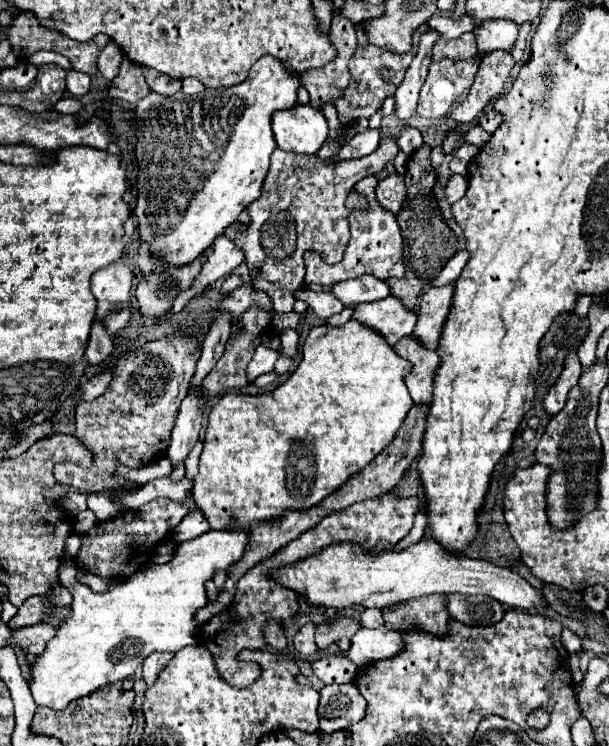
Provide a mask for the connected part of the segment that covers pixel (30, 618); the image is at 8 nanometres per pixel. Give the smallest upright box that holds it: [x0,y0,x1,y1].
[8,596,52,630]

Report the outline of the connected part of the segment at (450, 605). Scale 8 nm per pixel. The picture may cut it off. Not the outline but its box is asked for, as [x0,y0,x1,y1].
[446,594,504,626]

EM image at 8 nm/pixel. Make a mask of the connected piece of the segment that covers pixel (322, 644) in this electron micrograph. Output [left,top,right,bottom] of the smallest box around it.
[316,618,360,650]

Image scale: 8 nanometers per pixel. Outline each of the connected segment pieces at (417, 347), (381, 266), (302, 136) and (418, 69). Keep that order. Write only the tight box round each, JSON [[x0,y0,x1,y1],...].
[[394,336,438,406],[306,176,404,286],[272,104,328,154],[394,30,438,126]]

